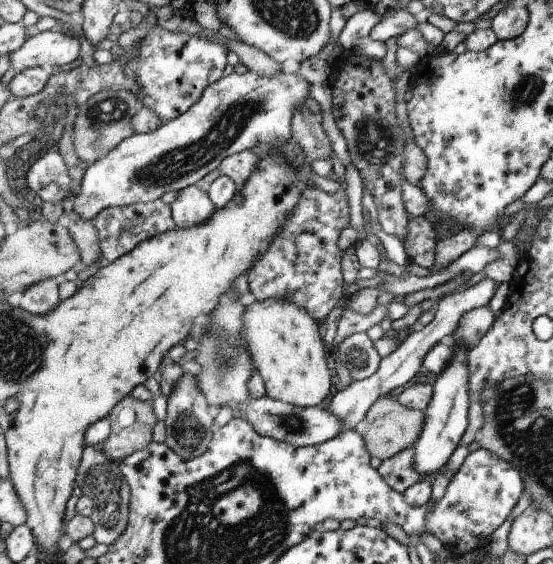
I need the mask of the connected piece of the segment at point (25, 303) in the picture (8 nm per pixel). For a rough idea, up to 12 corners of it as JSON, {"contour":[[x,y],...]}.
{"contour":[[48,277],[22,294],[20,307],[34,315],[61,302],[60,279]]}

